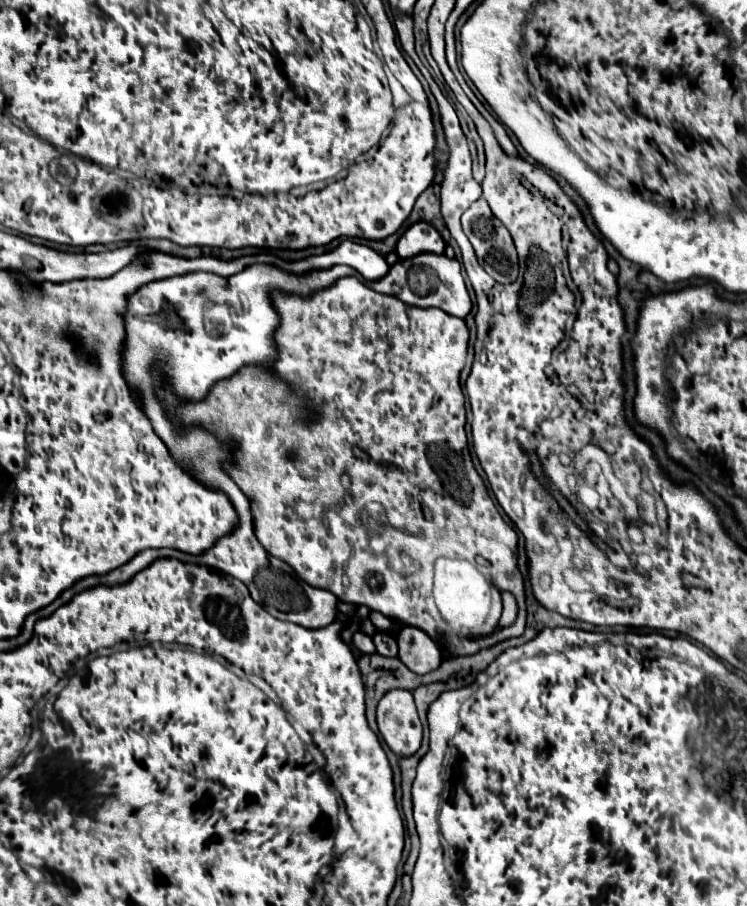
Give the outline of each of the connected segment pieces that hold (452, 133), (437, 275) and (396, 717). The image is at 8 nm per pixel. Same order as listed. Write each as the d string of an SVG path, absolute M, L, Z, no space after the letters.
M442 96L442 98L438 98L438 106L440 106L440 116L442 116L446 140L450 146L450 160L448 160L448 166L444 170L444 182L442 182L442 190L440 190L442 214L448 214L448 218L444 218L444 222L460 222L462 212L482 196L482 190L480 190L480 184L472 178L472 170L470 170L472 160L470 160L468 142L466 142L466 136L460 128L460 122L458 122L458 116L456 116L452 104L446 100L446 96Z
M418 254L406 260L398 260L380 282L368 282L361 275L358 279L380 294L400 298L404 304L418 308L440 308L456 318L466 318L472 308L458 260L446 258L444 254Z
M392 690L386 694L376 710L378 728L388 748L400 756L412 756L422 742L422 724L416 712L412 692Z

